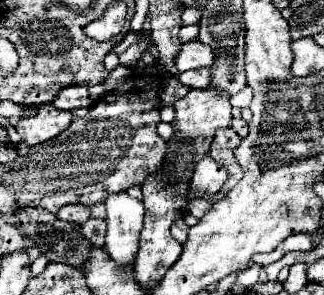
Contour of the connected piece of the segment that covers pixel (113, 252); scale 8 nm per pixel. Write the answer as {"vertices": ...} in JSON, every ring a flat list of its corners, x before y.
{"vertices":[[112,194,106,200,108,210,108,232,106,232,106,252,116,262,116,266,134,266,144,206,140,200,130,198,128,194]]}

